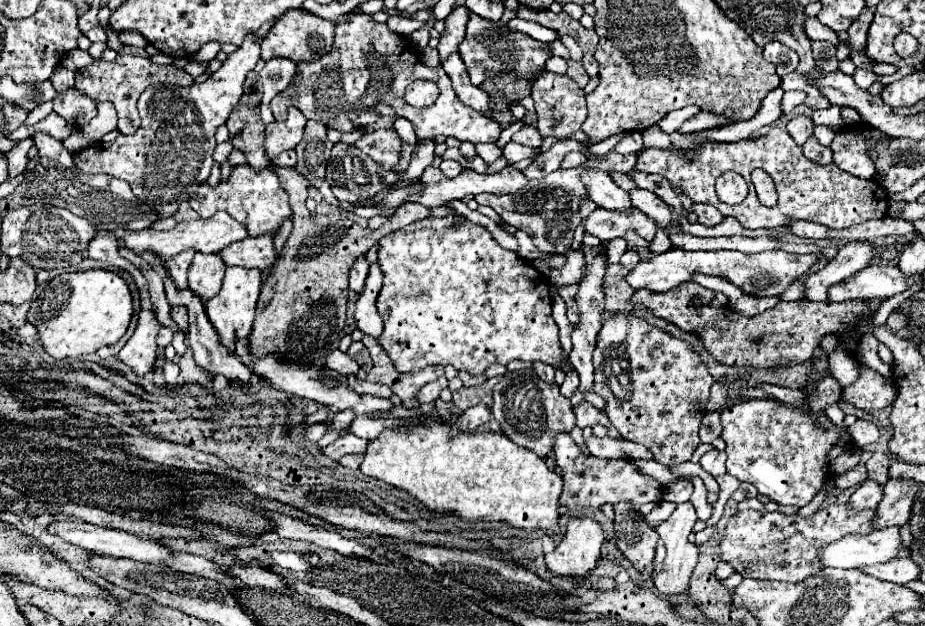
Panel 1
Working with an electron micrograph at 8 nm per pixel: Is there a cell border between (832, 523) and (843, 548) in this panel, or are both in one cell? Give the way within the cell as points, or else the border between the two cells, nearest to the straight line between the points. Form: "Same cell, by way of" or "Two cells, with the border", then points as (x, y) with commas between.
Two cells, with the border (823, 568), (820, 559), (817, 558), (817, 552), (825, 544), (833, 543), (853, 532), (860, 532), (862, 535), (865, 535), (873, 530)

